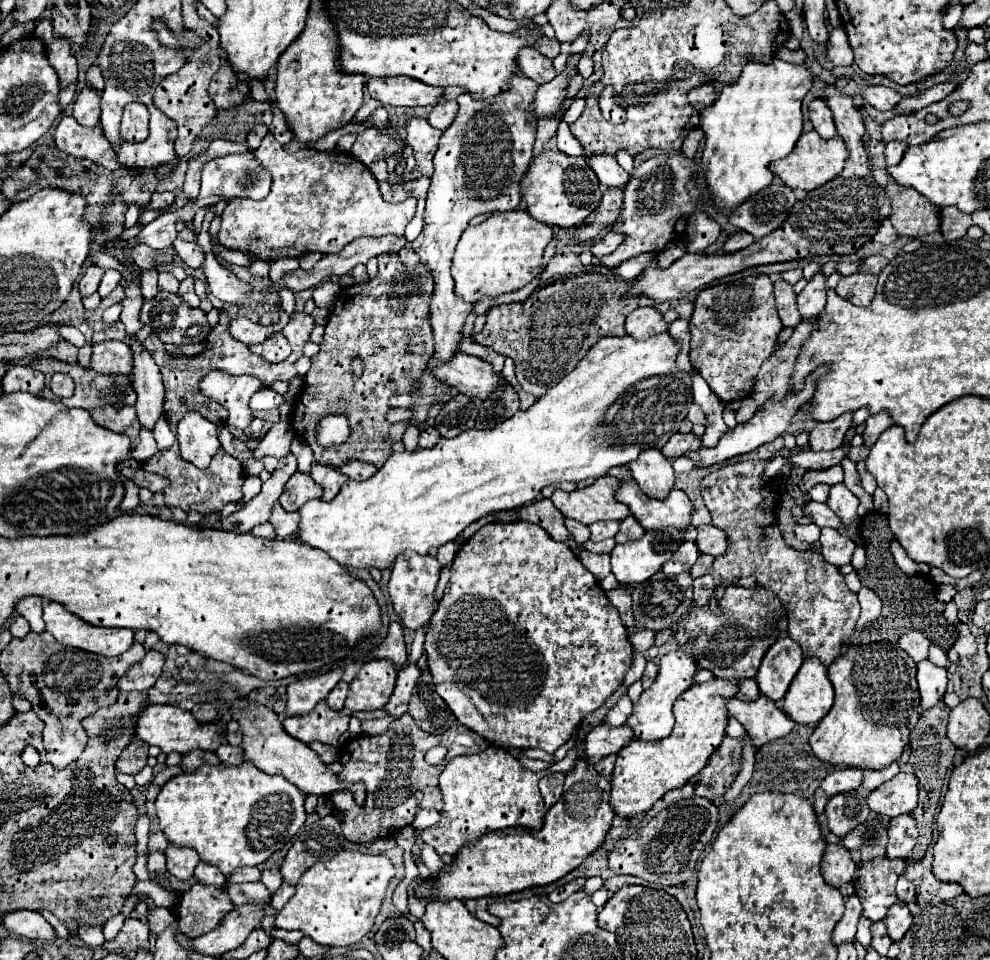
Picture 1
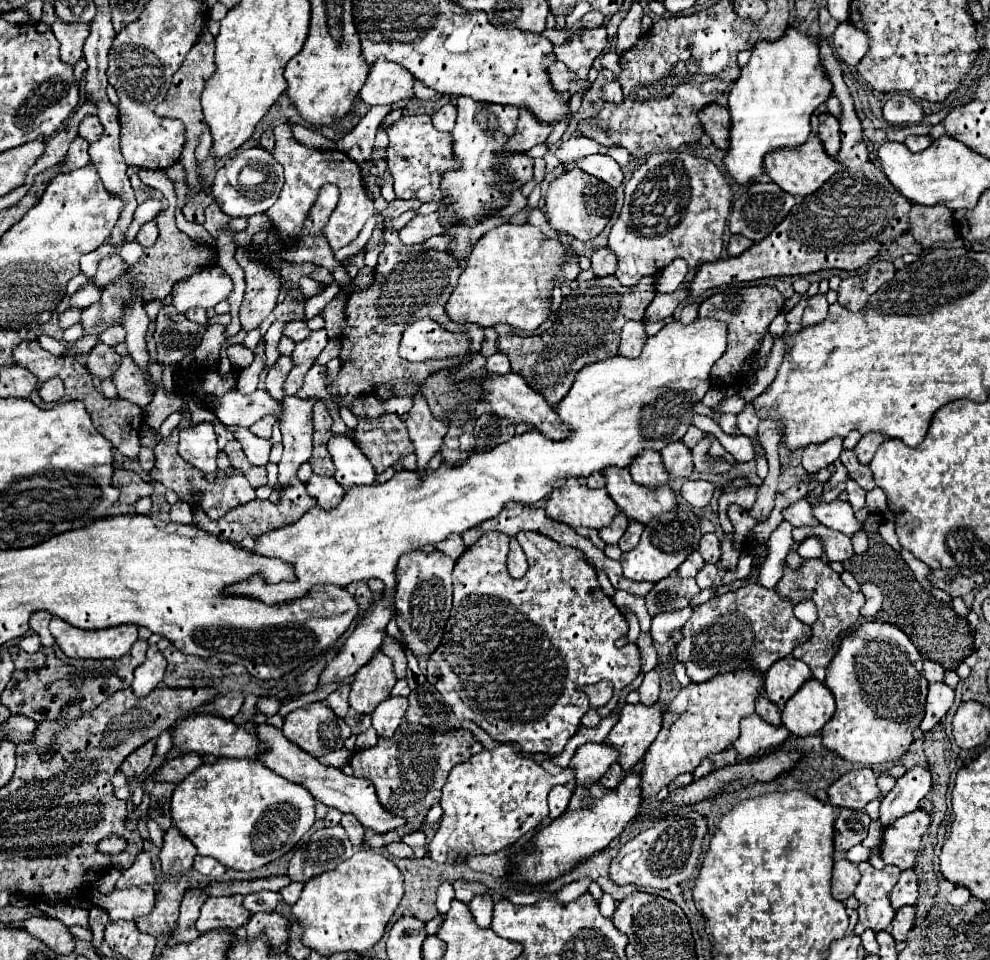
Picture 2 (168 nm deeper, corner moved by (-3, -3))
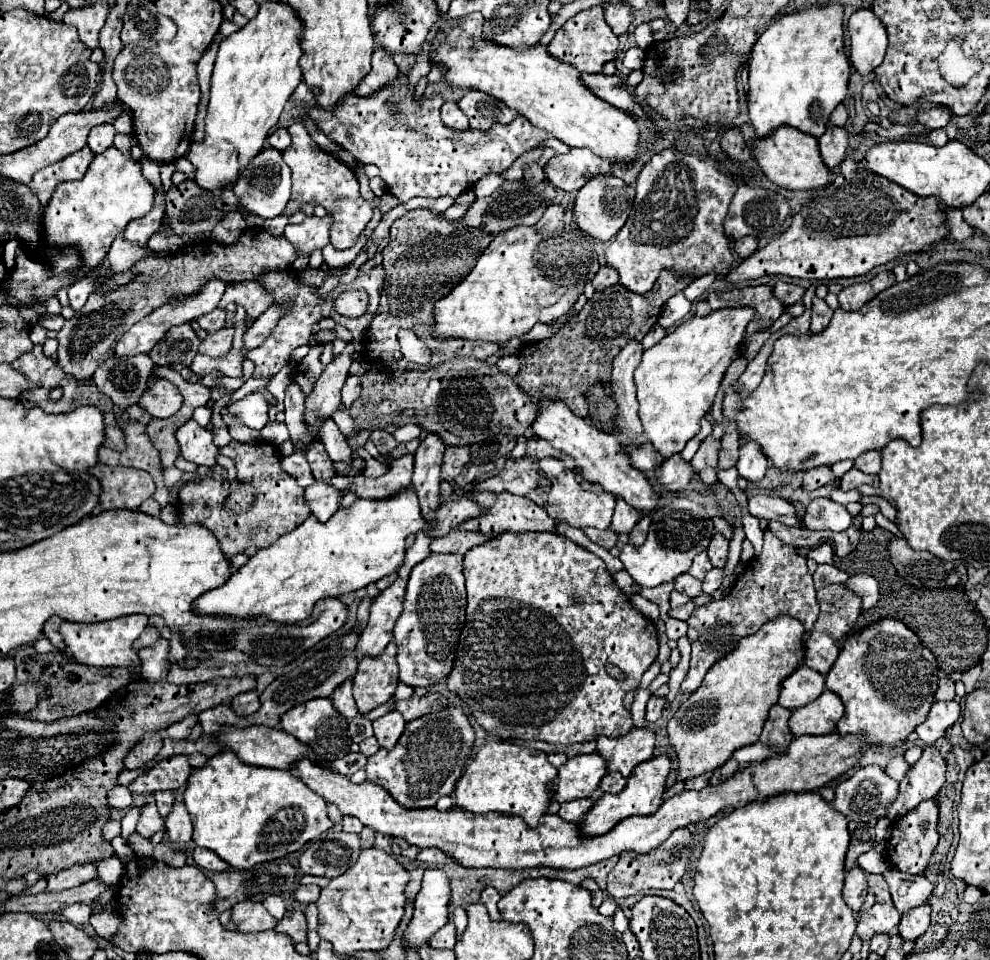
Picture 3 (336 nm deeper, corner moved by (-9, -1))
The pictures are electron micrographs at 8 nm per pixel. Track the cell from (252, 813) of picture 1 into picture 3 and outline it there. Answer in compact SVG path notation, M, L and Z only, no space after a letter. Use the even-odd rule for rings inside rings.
M221 751L211 757L201 769L195 769L183 793L185 807L193 819L193 841L199 847L215 851L235 869L251 869L257 863L273 861L299 851L307 841L319 839L323 831L333 827L325 811L325 799L309 789L301 779L285 769L253 767L237 759L233 751Z

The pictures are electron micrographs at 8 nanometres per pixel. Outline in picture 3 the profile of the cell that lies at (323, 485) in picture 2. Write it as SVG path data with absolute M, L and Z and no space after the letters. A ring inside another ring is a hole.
M315 481L311 487L307 487L305 495L307 495L307 501L311 503L311 513L321 523L325 523L339 509L339 503L341 503L341 491L323 481Z

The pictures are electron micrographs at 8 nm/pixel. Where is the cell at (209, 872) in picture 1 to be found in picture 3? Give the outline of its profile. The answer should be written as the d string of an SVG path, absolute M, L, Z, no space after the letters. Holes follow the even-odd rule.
M201 847L193 849L193 861L205 871L225 871L225 869L229 869L229 865L221 857L217 857L213 851L201 849Z

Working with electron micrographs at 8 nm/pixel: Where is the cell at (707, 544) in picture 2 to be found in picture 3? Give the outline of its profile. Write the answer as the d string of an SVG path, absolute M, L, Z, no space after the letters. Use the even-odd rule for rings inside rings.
M719 533L713 535L713 539L711 539L709 547L707 547L707 553L709 553L709 559L711 559L713 567L723 567L725 565L727 545L729 545L729 541L723 535L719 535Z

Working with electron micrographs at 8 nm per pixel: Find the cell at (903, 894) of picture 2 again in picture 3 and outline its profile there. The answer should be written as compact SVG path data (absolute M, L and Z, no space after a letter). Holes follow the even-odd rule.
M895 867L887 869L883 877L891 889L891 897L899 913L905 913L917 905L927 903L927 897L933 891L933 885L923 875L903 873Z

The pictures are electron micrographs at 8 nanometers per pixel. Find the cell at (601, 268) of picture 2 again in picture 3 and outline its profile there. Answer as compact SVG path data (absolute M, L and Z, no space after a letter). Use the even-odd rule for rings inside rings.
M603 265L603 267L595 273L595 277L593 277L593 287L595 287L595 289L605 289L605 287L609 287L609 285L615 285L617 279L619 279L617 271L615 271L611 265Z

